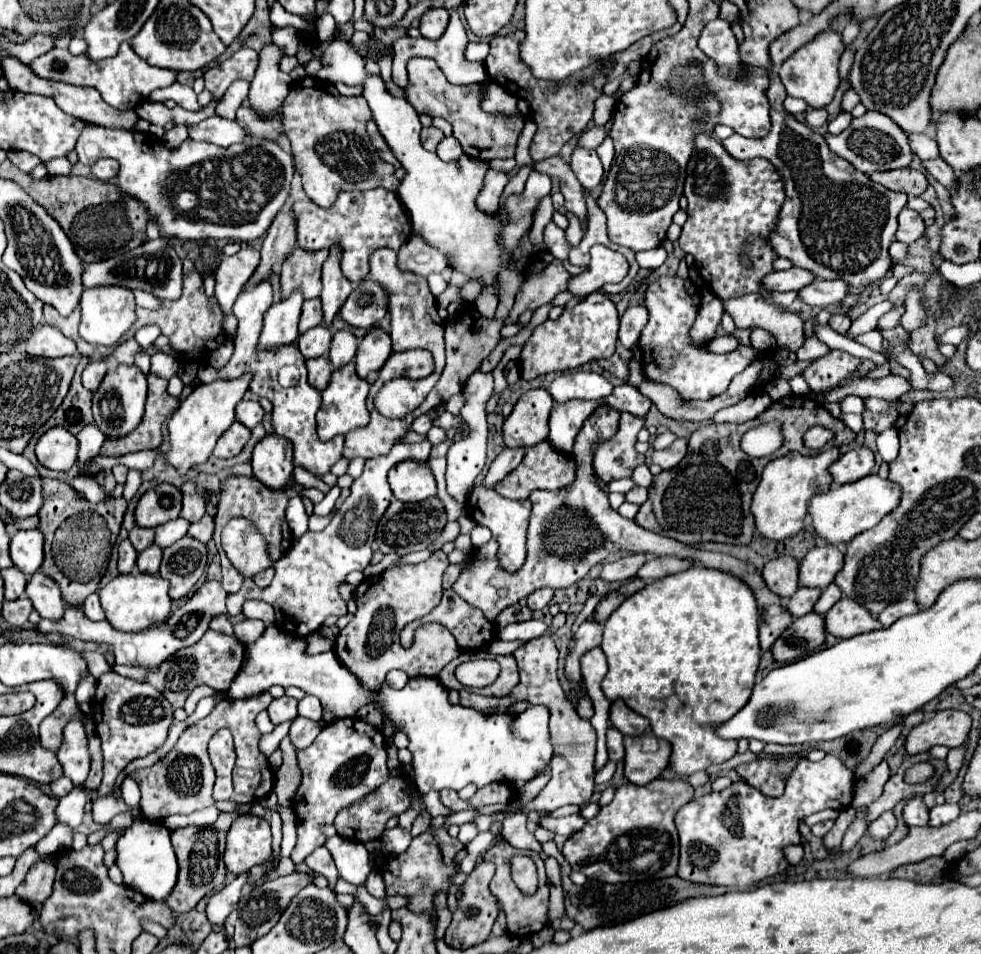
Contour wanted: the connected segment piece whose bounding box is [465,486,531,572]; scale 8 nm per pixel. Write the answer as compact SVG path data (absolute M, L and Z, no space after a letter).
M477 486L473 488L473 492L467 498L467 506L465 506L467 516L471 516L477 524L487 526L493 534L493 540L497 540L499 544L499 564L509 570L515 572L525 564L527 558L527 526L529 526L529 514L531 514L531 500L509 500L499 496L497 492L485 488L485 486Z

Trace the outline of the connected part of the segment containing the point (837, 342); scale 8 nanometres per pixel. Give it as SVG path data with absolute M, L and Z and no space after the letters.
M817 325L815 337L827 344L832 350L839 349L860 359L873 360L877 366L883 364L883 362L887 362L887 358L883 354L877 354L877 352L871 351L869 348L847 338L845 335L836 333L828 325Z

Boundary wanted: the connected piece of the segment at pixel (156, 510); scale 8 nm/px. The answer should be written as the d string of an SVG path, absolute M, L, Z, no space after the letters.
M159 484L157 488L147 490L135 508L137 526L155 528L177 518L181 514L181 500L183 494L173 484Z

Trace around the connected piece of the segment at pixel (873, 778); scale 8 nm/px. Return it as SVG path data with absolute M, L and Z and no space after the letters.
M883 760L869 774L865 774L863 778L857 780L855 792L853 792L853 806L859 808L859 806L867 806L867 804L875 802L881 796L887 780L889 780L889 765Z

